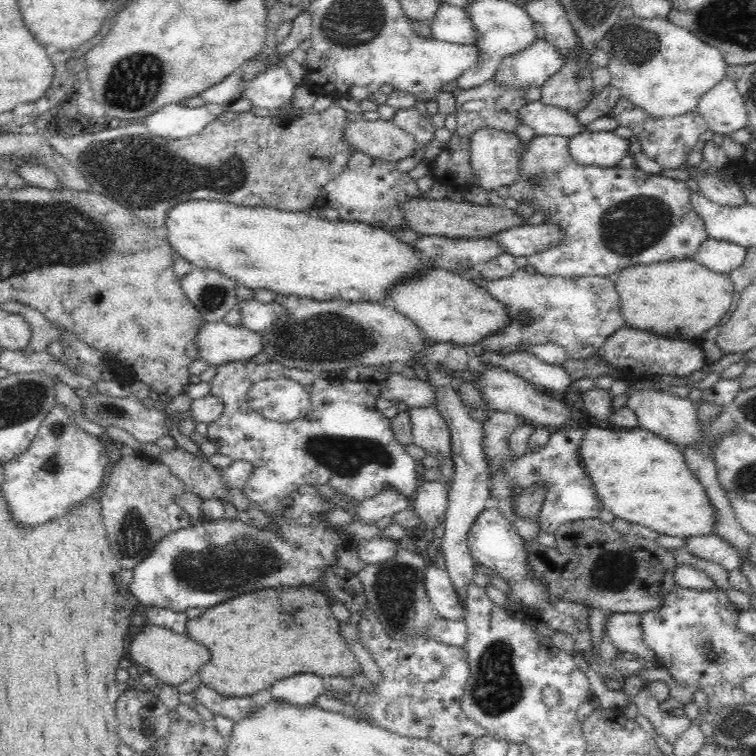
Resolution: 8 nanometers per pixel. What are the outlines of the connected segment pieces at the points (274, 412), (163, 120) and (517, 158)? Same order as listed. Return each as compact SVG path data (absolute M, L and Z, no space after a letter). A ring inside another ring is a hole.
M286 377L254 383L247 392L247 399L255 413L276 423L306 418L311 407L304 387Z
M178 103L169 104L137 123L144 124L144 130L155 136L182 139L199 134L206 124L214 121L225 110L222 105L212 103L195 108L180 106Z
M486 127L476 128L476 131L470 136L469 160L475 177L475 184L472 186L490 192L498 187L508 187L513 184L519 178L519 165L524 152L516 134L505 134Z

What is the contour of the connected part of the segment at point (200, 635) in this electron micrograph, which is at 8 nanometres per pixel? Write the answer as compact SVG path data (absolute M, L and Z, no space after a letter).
M294 586L254 590L218 602L206 608L201 616L189 619L184 634L210 652L210 661L198 668L195 679L225 698L240 698L266 694L278 680L298 672L312 672L322 678L354 677L361 667L347 642L341 638L339 629L340 623L332 617L328 598L322 592L309 586Z

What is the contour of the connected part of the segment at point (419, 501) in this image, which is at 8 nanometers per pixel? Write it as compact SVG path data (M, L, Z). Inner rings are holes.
M423 480L414 496L414 511L426 530L433 531L444 522L447 508L447 483Z

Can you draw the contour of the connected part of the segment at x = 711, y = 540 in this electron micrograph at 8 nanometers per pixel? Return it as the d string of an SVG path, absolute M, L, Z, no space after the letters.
M714 533L684 537L684 545L684 548L696 558L720 564L726 571L736 570L742 560L736 547L729 545Z

